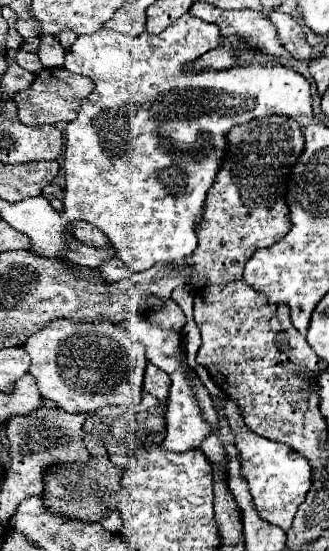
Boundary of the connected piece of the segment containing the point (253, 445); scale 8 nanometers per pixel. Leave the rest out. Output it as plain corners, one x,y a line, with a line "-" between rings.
236,440
242,458
242,474
248,480
250,494
254,496
262,520
288,530
294,514
312,486
312,468
304,456
298,456
290,446
266,440

